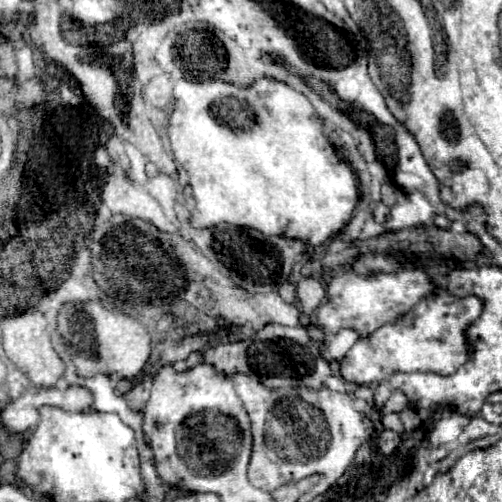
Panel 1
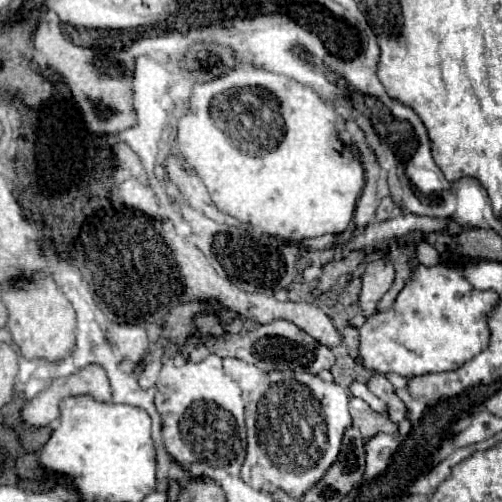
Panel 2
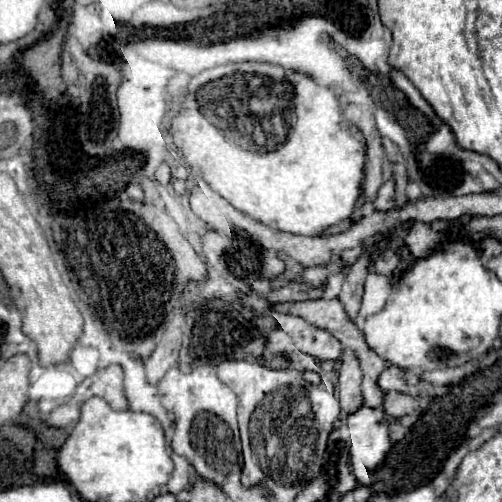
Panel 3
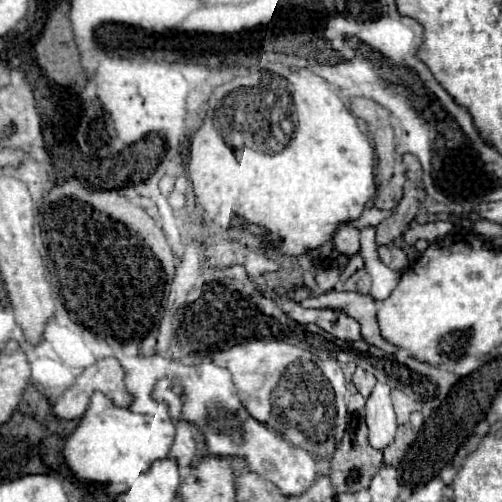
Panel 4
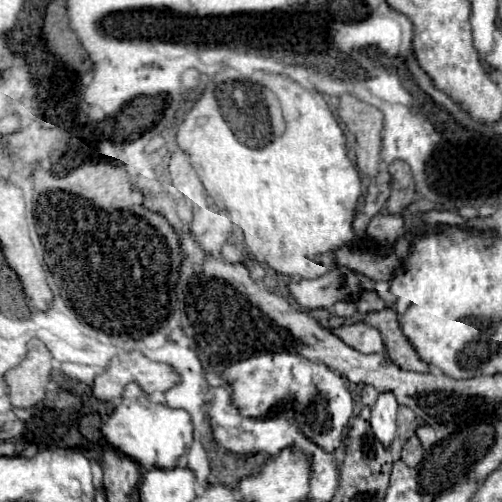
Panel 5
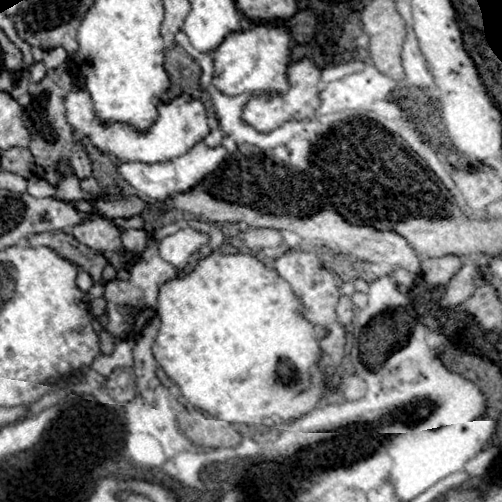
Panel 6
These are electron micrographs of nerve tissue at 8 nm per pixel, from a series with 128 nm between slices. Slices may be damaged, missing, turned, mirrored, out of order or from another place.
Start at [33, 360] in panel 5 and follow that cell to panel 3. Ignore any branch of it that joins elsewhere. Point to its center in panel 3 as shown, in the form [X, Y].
[5, 398]

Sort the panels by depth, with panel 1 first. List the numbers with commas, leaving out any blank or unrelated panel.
1, 2, 3, 4, 5, 6

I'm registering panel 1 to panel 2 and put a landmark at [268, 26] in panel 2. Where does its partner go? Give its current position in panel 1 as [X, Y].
[264, 25]

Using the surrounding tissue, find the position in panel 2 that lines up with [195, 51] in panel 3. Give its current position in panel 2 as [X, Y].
[207, 53]

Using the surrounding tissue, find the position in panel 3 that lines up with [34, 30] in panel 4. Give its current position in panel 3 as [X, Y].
[51, 38]

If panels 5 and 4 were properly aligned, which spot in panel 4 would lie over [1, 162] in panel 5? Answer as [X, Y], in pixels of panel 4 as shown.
[3, 161]

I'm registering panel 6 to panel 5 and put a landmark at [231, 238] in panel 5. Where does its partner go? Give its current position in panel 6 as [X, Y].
[276, 248]

